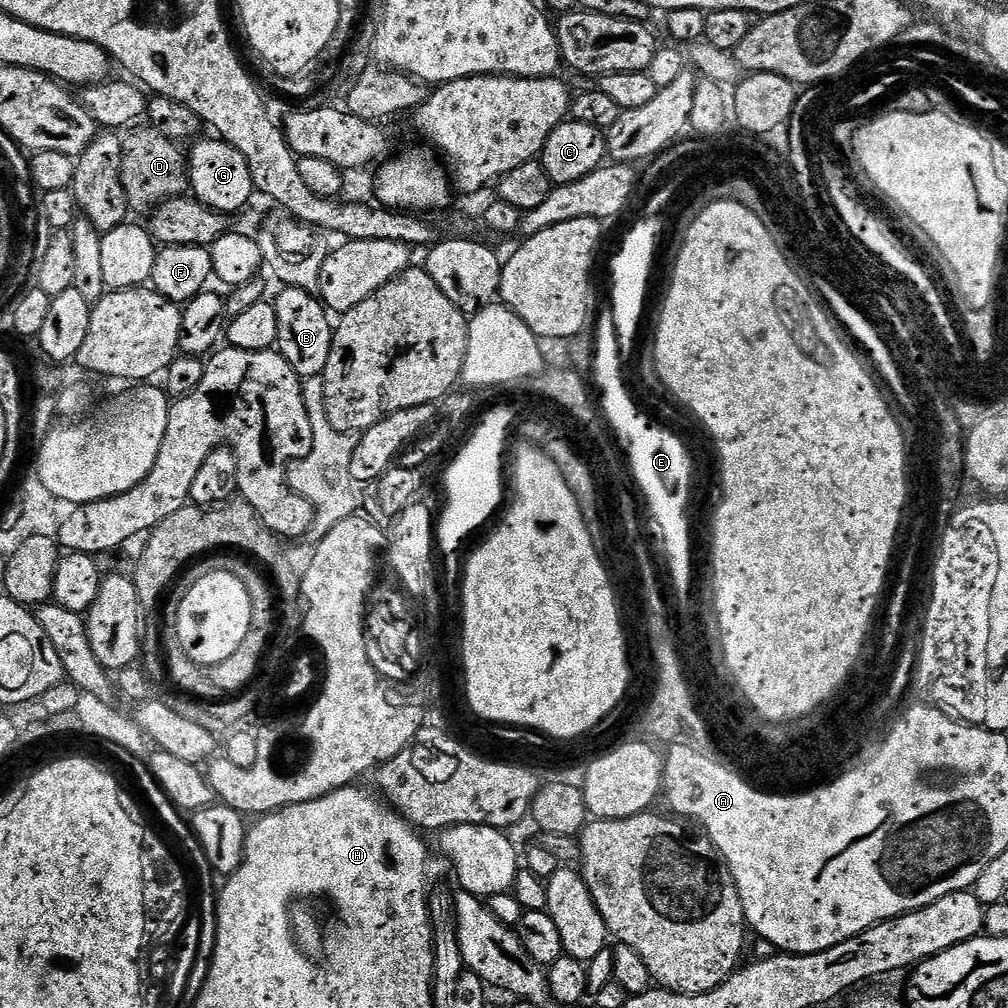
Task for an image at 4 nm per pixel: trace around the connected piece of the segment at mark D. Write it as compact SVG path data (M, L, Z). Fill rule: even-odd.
M137 127L123 137L122 186L126 186L128 207L133 213L155 210L176 196L185 195L190 188L190 173L186 152L177 141L166 138L157 128ZM148 208L148 209L147 209Z

